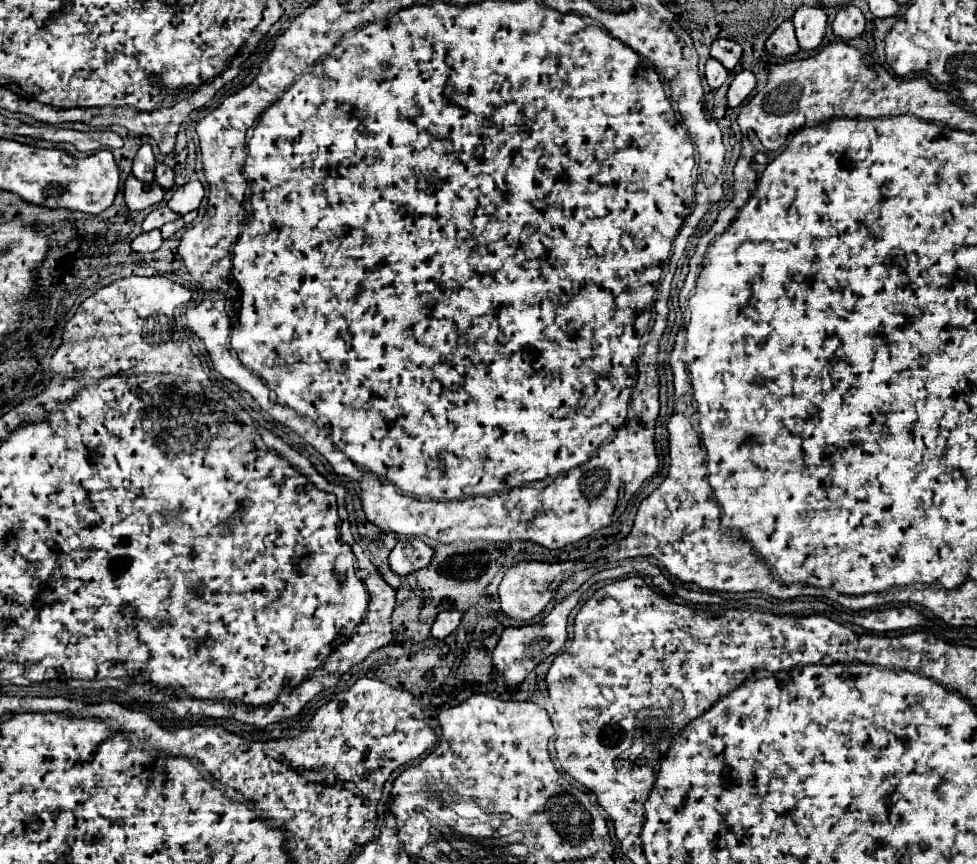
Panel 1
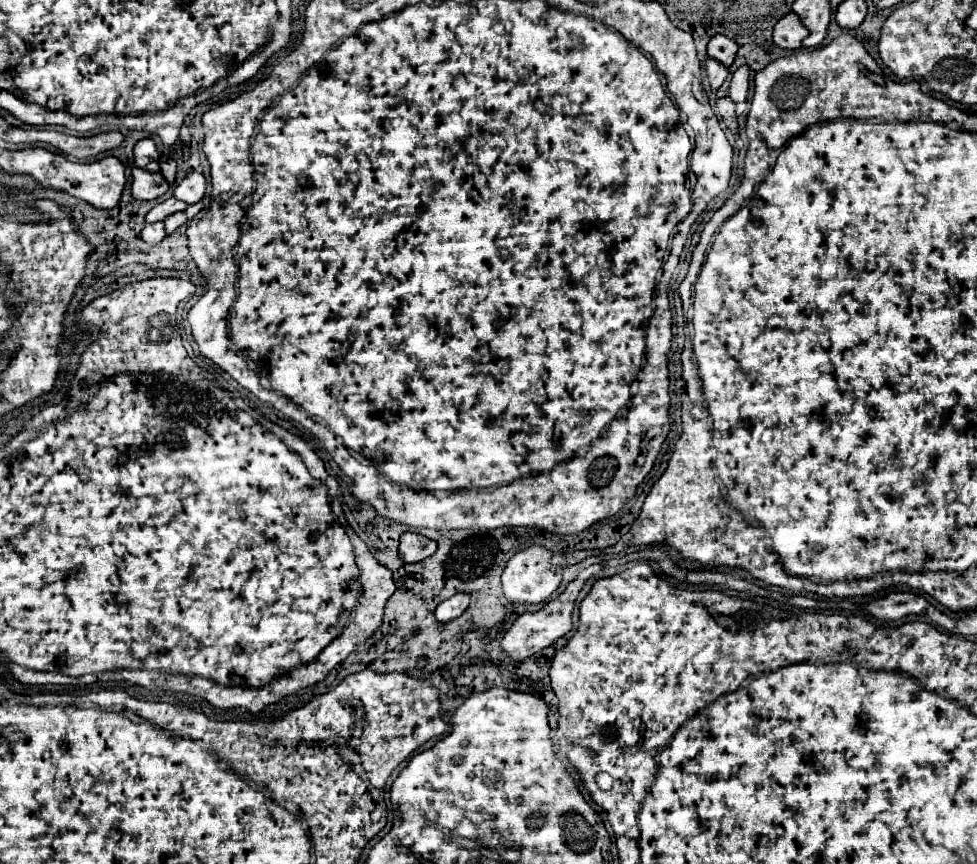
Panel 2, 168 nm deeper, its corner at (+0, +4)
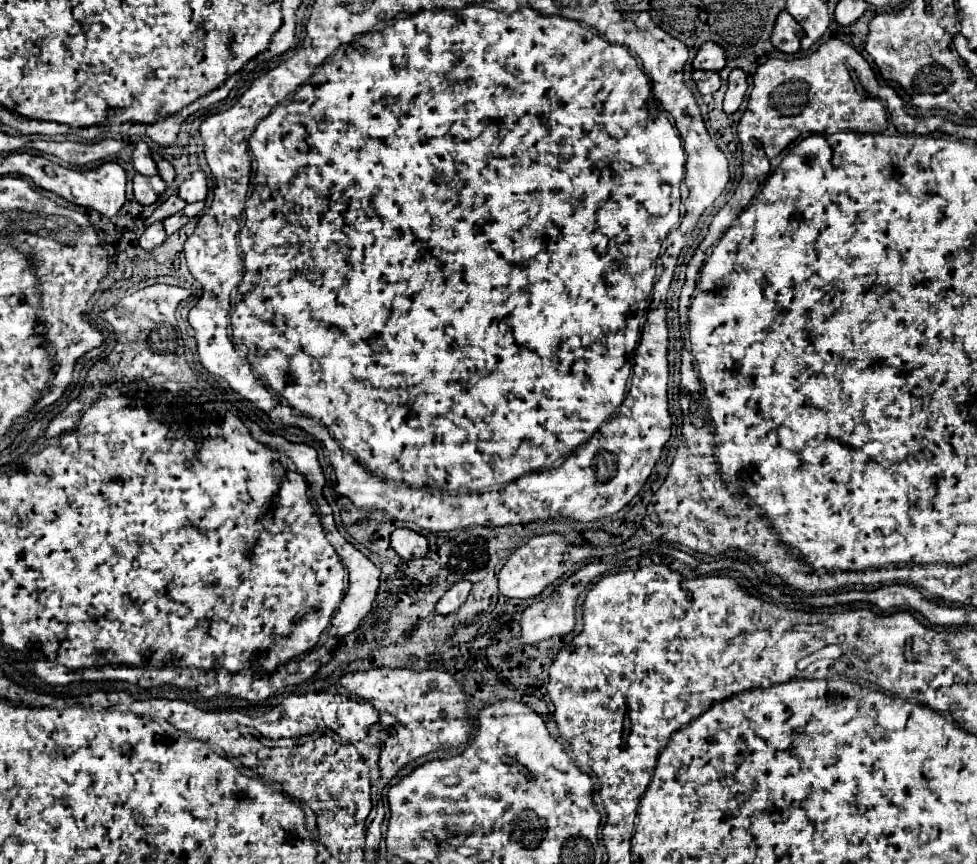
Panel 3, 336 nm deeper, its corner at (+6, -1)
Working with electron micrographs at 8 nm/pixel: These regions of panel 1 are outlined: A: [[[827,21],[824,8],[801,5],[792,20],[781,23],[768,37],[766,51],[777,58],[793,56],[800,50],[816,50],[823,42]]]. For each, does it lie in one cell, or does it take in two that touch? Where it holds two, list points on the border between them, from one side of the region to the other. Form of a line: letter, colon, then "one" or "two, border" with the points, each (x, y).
A: two, border (791, 20), (795, 38), (800, 49)

